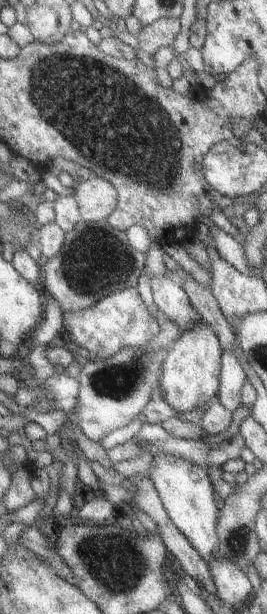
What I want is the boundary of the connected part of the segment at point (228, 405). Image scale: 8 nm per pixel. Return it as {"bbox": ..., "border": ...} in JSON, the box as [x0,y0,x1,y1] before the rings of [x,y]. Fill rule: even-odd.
{"bbox":[217,350,247,412],"border":[[[232,350],[222,352],[222,372],[217,401],[230,412],[234,412],[242,404],[240,392],[247,379],[242,368],[236,352]]]}

